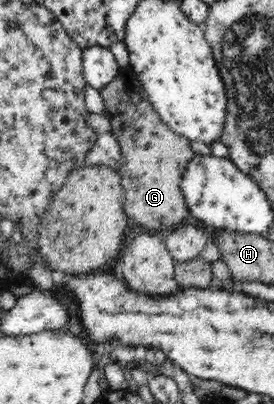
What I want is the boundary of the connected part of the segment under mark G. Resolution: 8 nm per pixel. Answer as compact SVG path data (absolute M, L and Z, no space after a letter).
M130 65L120 68L118 74L114 76L112 82L108 82L104 88L98 89L103 101L102 113L112 126L110 131L119 143L123 164L118 170L120 184L124 190L123 211L126 216L134 220L137 224L156 228L164 233L191 220L191 212L188 210L186 200L180 183L182 175L186 172L188 164L196 158L197 153L191 148L191 142L180 137L168 125L162 122L158 113L154 110L153 104L145 95L141 82L137 74Z

